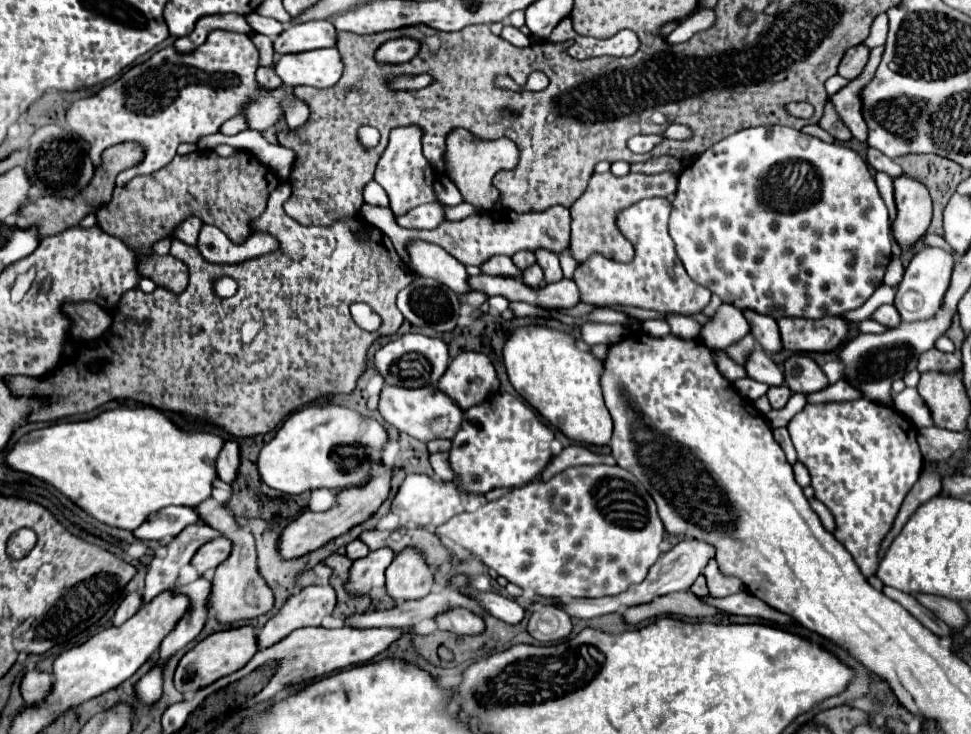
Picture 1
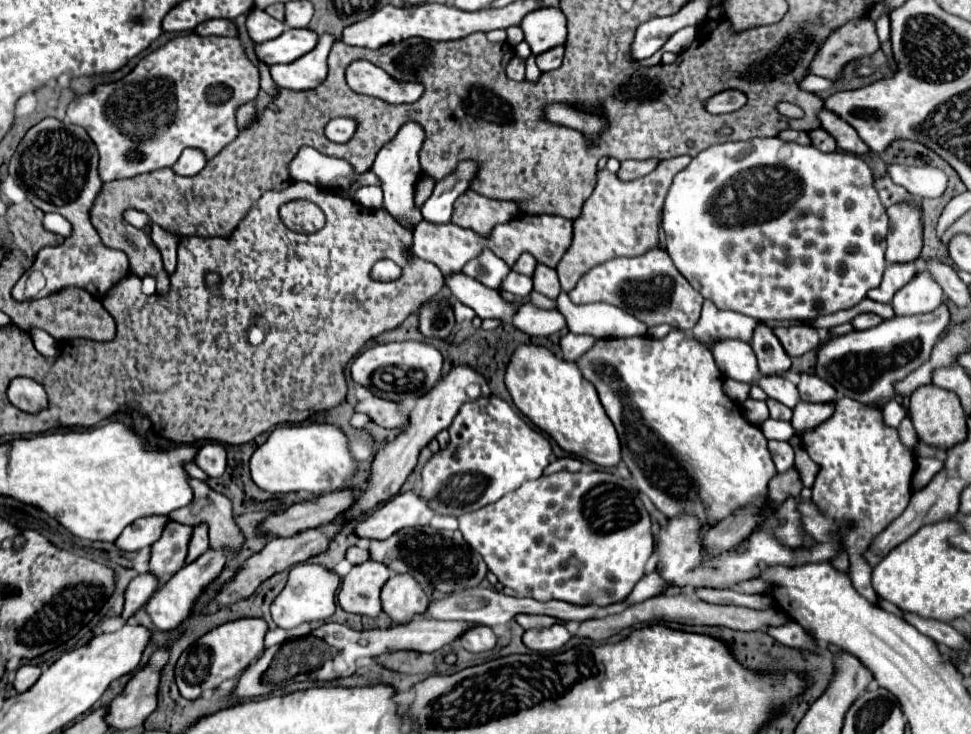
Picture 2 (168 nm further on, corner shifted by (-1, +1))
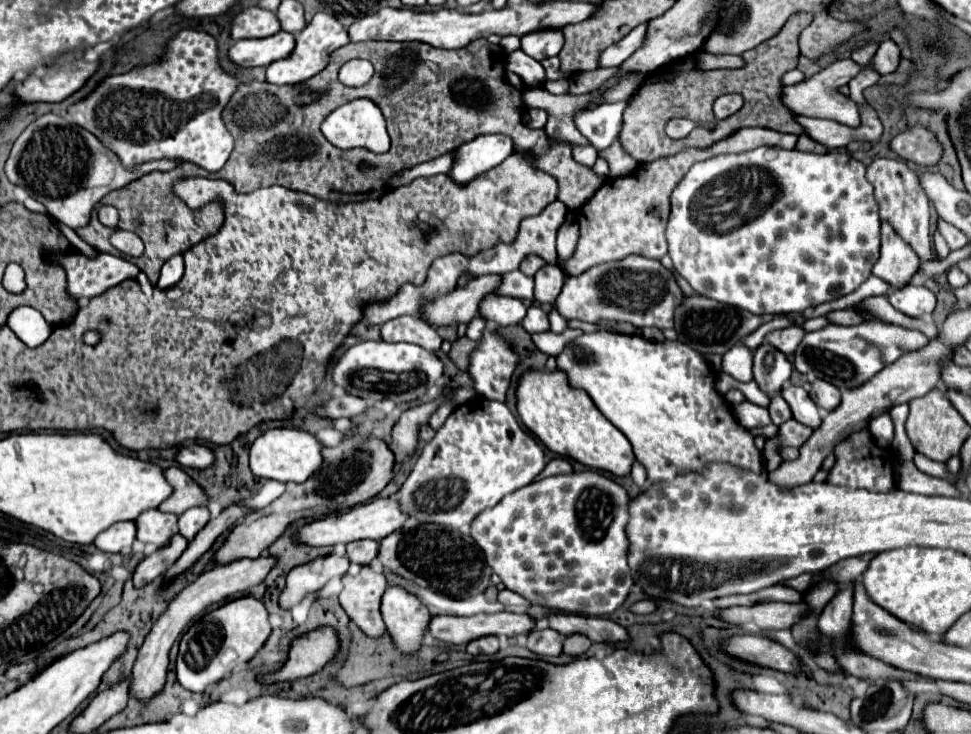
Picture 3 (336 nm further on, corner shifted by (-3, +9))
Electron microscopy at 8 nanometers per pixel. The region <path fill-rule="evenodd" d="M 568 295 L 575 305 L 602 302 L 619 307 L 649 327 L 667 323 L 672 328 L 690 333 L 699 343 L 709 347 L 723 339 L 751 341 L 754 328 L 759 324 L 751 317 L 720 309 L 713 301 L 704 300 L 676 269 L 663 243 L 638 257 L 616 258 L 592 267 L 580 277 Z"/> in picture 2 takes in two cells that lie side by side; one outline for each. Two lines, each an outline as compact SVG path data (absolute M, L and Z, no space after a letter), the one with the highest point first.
M663 243L638 257L616 258L592 267L568 295L575 305L602 302L623 309L649 327L667 323L687 333L698 324L704 303L704 297L676 269Z
M704 300L698 324L692 328L690 335L709 347L723 339L748 342L751 341L754 328L758 324L751 317L720 309L713 301Z

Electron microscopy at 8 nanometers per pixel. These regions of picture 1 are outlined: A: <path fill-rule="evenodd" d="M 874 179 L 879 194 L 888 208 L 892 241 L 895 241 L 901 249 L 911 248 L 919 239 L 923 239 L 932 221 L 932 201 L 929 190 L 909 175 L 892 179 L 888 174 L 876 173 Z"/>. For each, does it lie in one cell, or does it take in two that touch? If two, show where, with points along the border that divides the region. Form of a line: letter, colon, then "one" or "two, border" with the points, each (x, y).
A: two, border (894, 179), (892, 183), (896, 212), (892, 221)

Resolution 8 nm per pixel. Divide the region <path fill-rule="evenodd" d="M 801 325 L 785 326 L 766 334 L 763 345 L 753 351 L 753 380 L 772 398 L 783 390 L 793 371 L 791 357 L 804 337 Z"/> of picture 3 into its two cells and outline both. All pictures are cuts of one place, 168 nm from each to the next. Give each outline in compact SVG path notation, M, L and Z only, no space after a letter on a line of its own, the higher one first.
M801 325L785 326L783 329L777 329L766 334L763 343L778 349L789 357L796 352L798 345L804 337L804 329Z
M767 343L753 351L753 380L768 397L772 398L783 390L783 385L789 382L792 371L791 357Z

